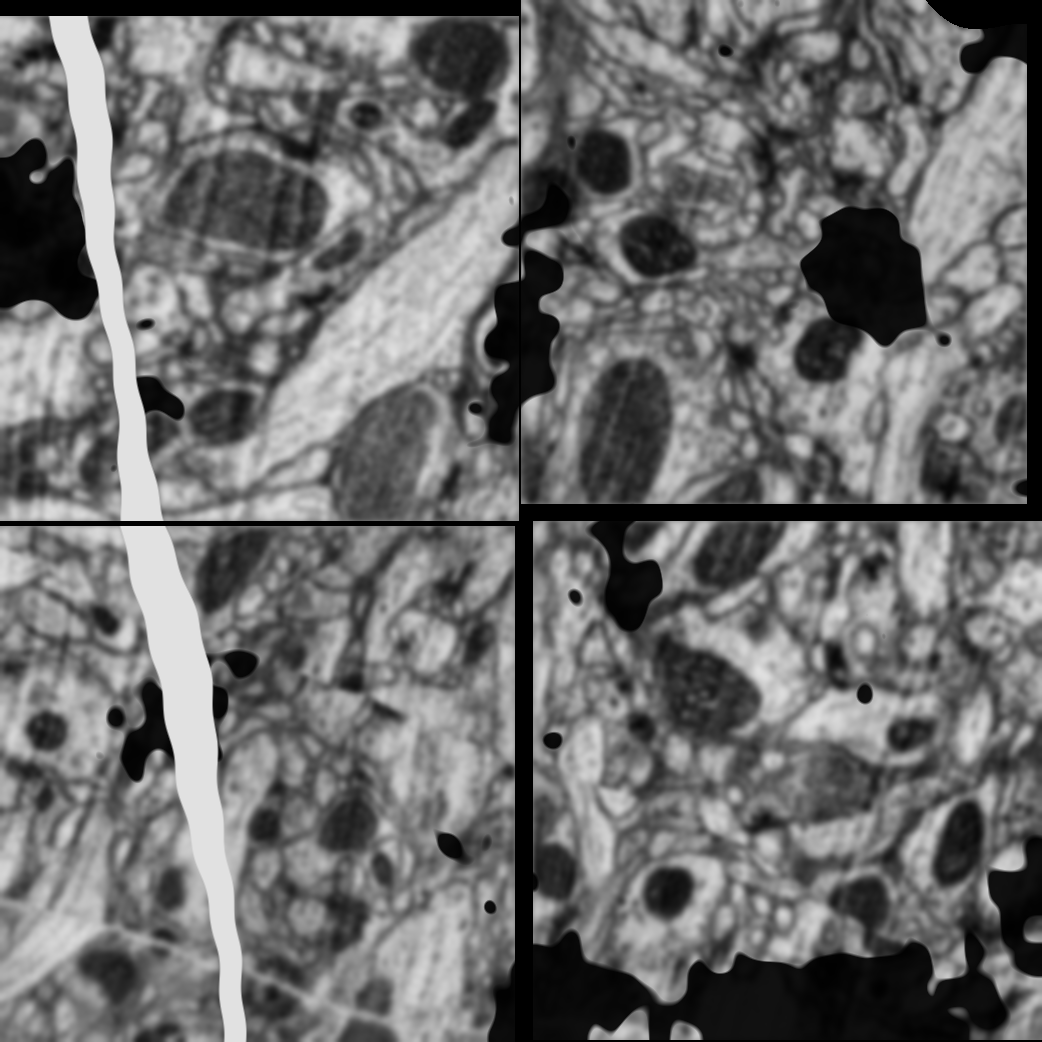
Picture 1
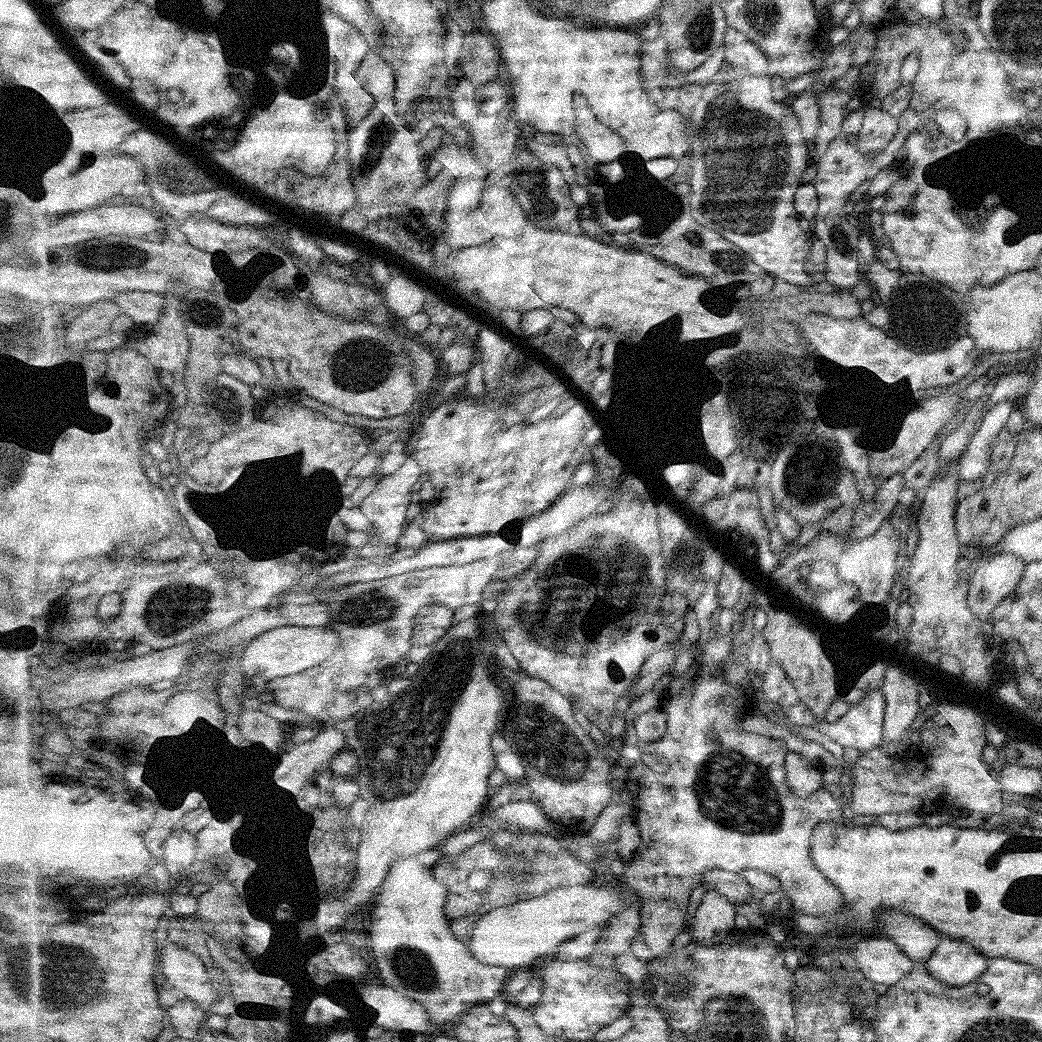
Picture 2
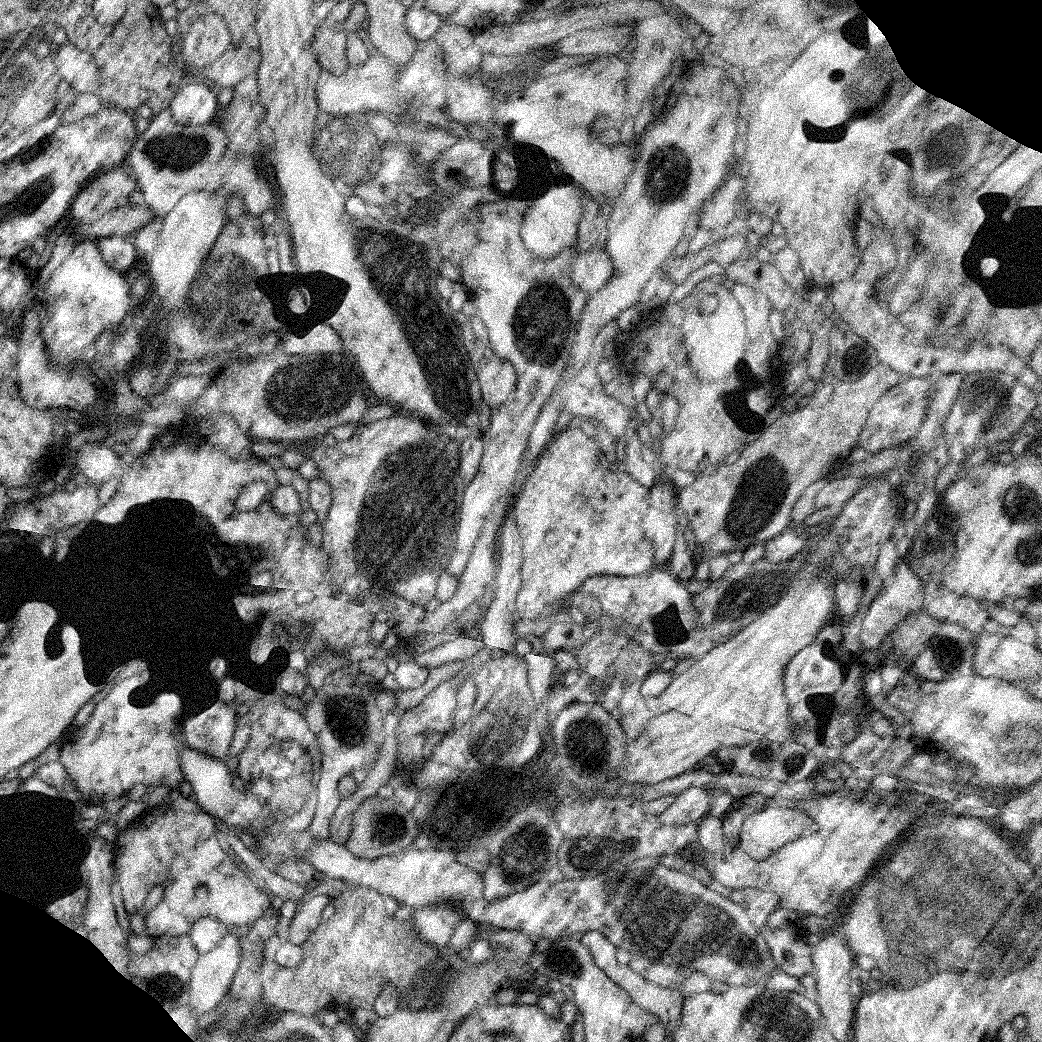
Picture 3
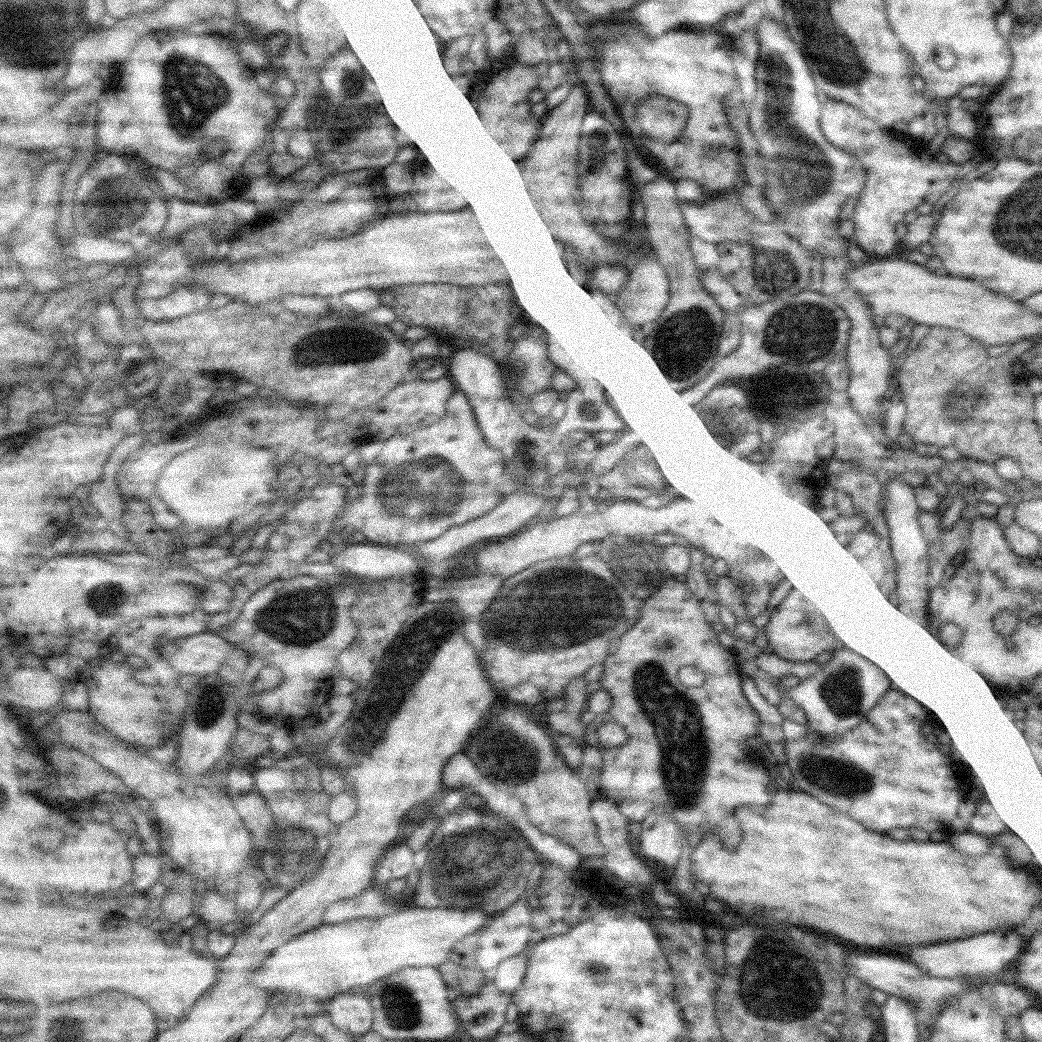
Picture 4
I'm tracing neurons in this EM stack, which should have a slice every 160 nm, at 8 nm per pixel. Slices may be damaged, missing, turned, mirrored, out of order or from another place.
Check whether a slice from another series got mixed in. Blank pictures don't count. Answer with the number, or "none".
none

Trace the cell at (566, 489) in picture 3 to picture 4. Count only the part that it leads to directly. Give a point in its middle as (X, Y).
(439, 478)

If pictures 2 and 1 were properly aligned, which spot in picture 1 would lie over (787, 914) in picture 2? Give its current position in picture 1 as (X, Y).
(942, 351)

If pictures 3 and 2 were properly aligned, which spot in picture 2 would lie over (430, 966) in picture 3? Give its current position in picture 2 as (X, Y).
(907, 332)

